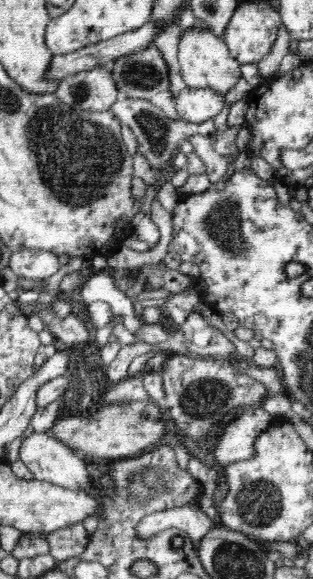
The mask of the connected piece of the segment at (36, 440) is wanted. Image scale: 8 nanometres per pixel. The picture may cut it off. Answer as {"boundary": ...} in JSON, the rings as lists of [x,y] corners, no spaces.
{"boundary":[[[29,431],[21,442],[19,457],[31,470],[35,480],[57,484],[69,490],[84,490],[90,485],[91,480],[86,468],[88,460],[79,457],[69,446],[51,436],[49,432]]]}

